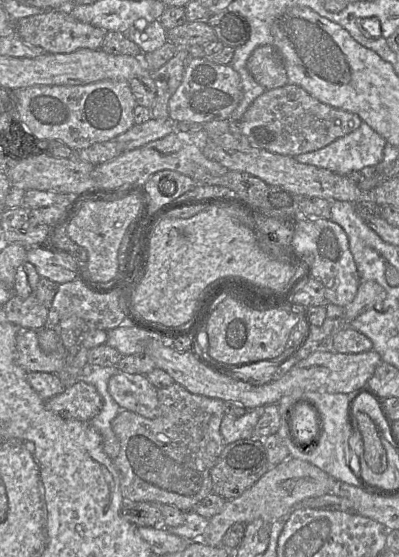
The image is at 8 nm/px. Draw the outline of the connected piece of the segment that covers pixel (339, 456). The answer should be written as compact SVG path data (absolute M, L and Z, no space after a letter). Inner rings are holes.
M293 390L290 395L285 395L277 403L281 415L281 425L277 434L288 448L291 457L307 461L315 465L338 482L343 482L361 489L366 489L365 482L359 477L357 478L348 466L348 462L351 458L349 438L352 433L352 425L350 423L350 407L352 400L353 396L343 393L319 393L314 391ZM299 398L311 399L319 409L323 419L323 432L319 439L318 445L310 452L304 452L297 448L289 438L286 430L288 408L295 400Z

